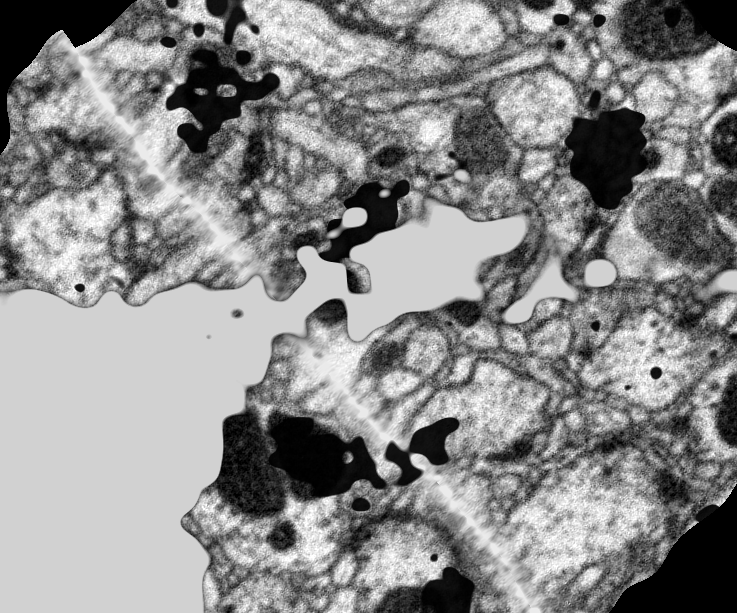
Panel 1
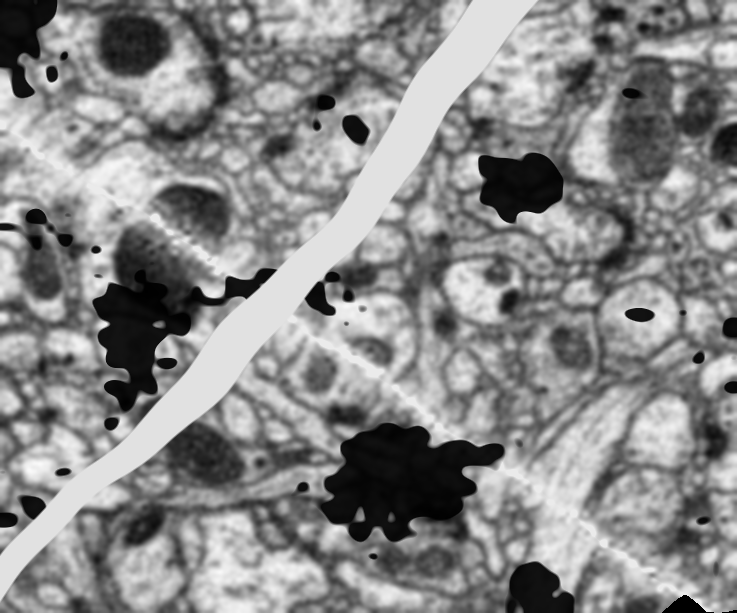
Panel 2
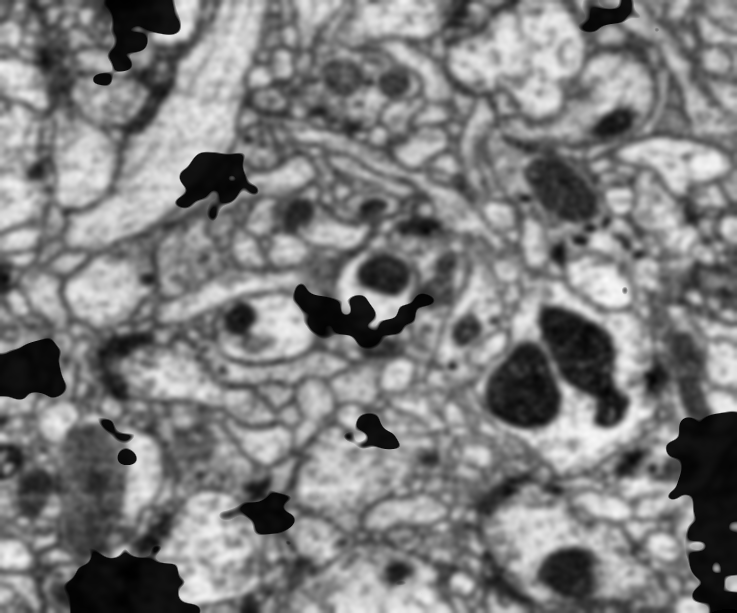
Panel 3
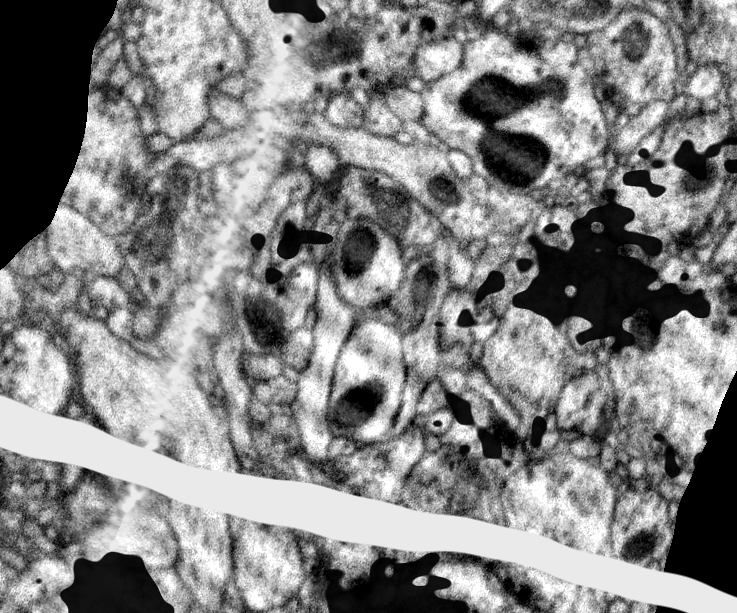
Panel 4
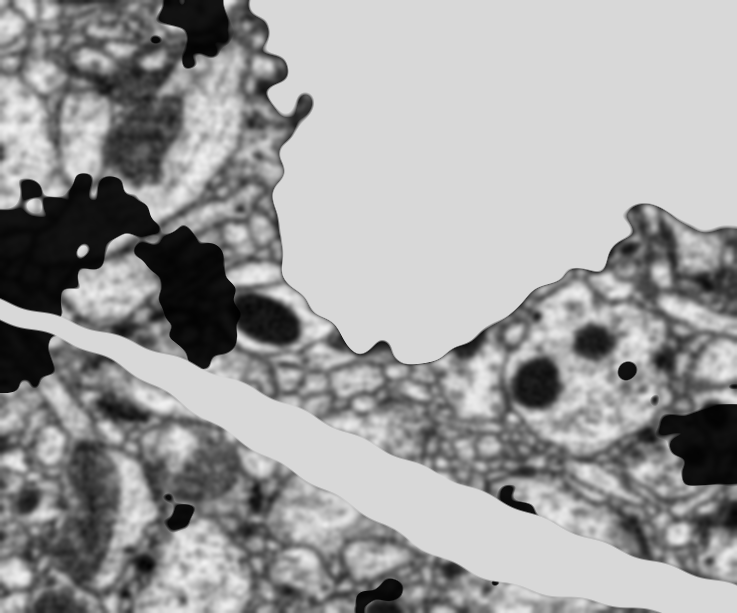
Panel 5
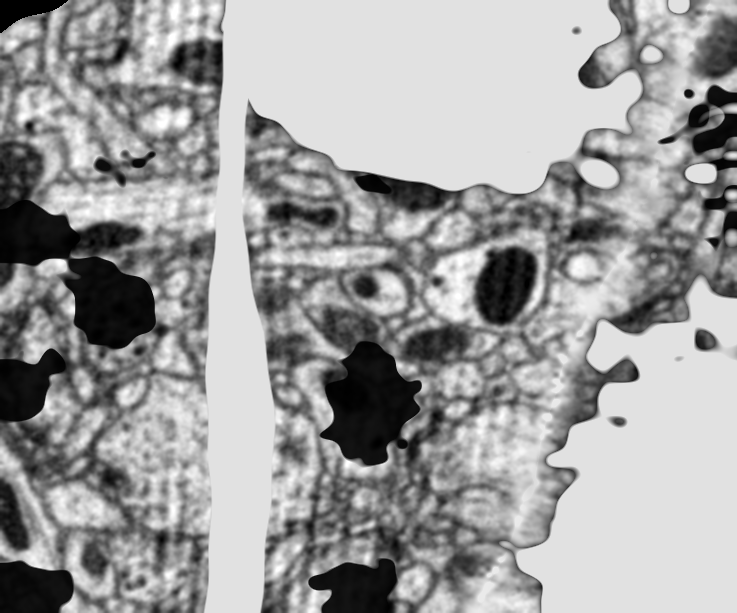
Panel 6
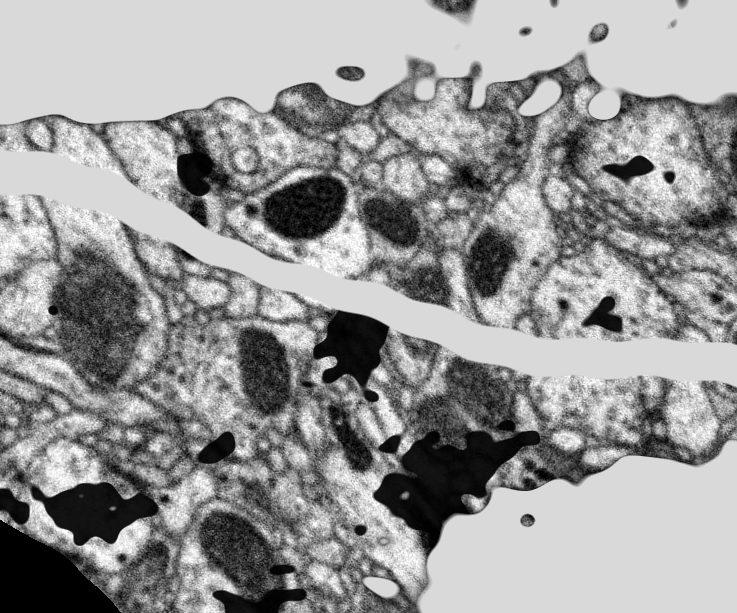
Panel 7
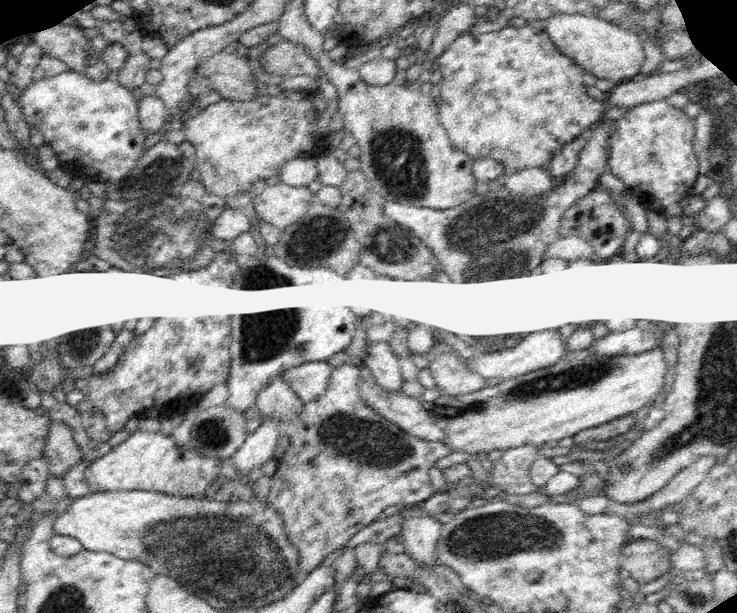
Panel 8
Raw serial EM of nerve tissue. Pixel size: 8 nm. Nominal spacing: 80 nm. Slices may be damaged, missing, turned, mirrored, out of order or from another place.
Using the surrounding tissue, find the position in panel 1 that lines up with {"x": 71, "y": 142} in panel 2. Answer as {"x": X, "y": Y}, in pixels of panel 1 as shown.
{"x": 300, "y": 606}

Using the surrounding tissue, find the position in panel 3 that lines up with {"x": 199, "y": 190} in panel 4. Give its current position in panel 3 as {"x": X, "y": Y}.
{"x": 408, "y": 108}

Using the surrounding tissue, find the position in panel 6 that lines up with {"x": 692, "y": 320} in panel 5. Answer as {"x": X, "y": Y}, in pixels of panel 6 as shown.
{"x": 71, "y": 450}

